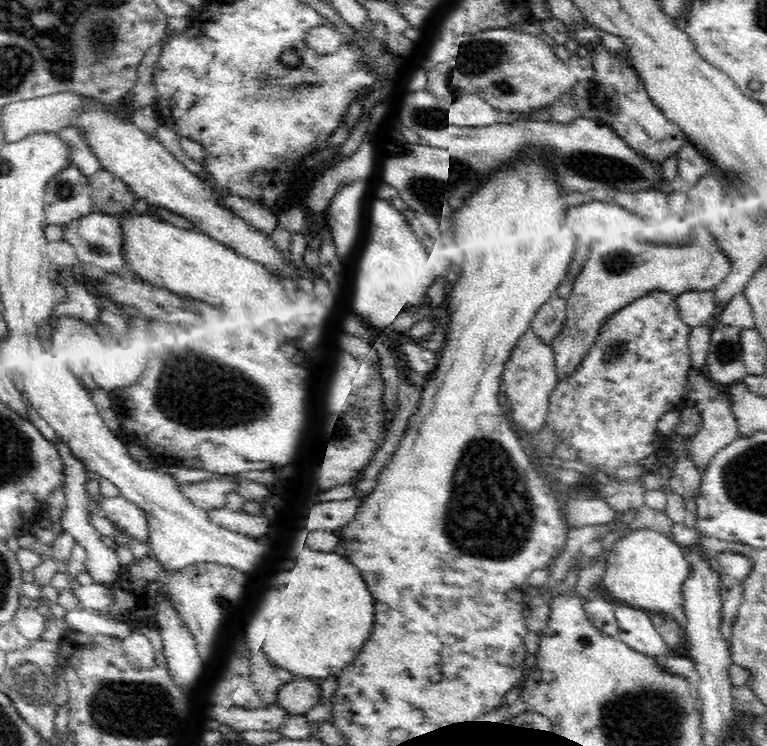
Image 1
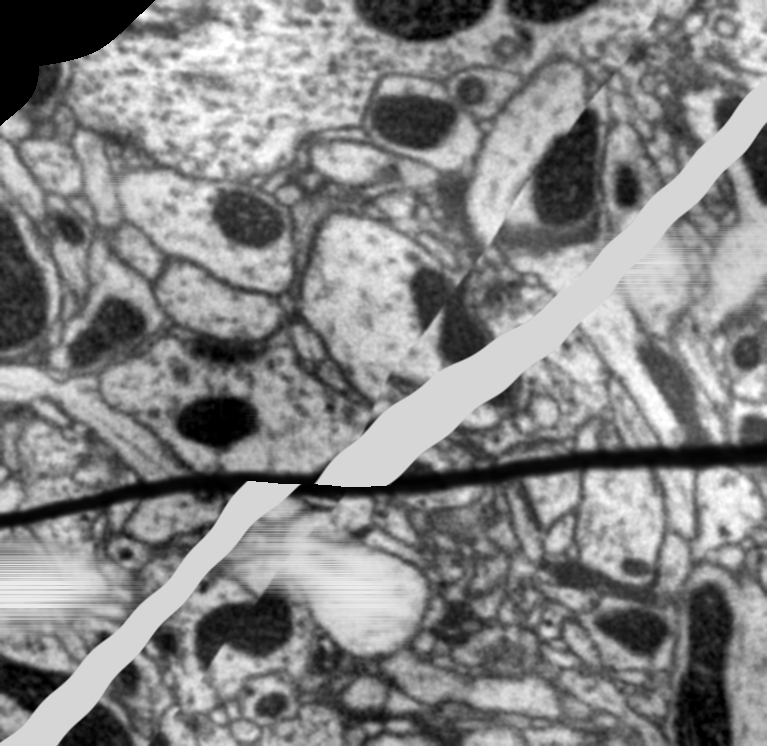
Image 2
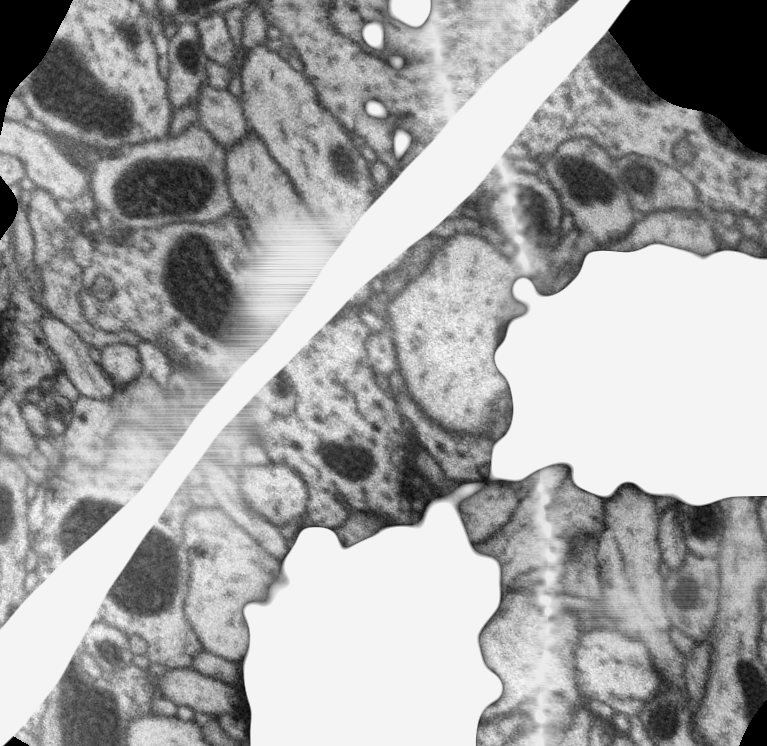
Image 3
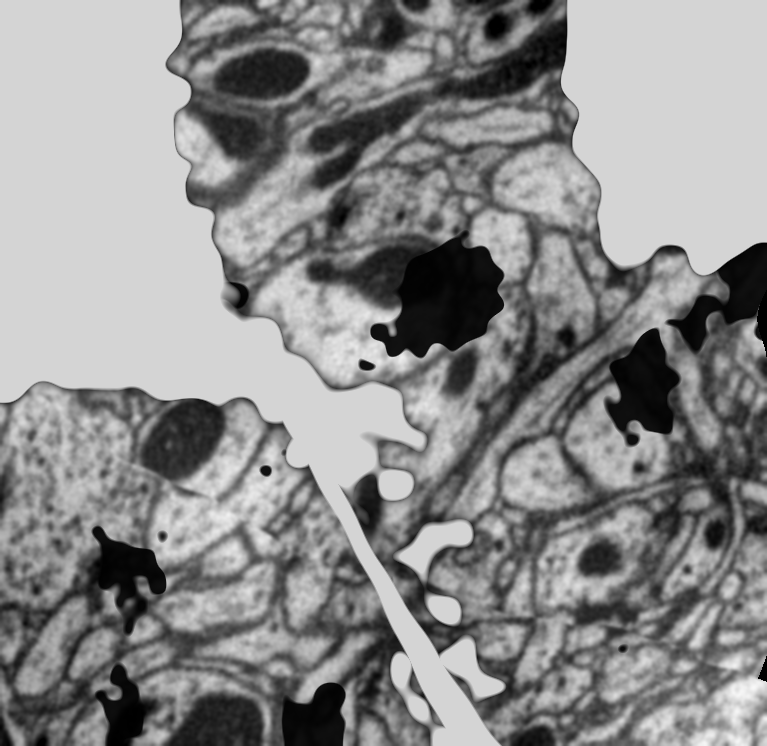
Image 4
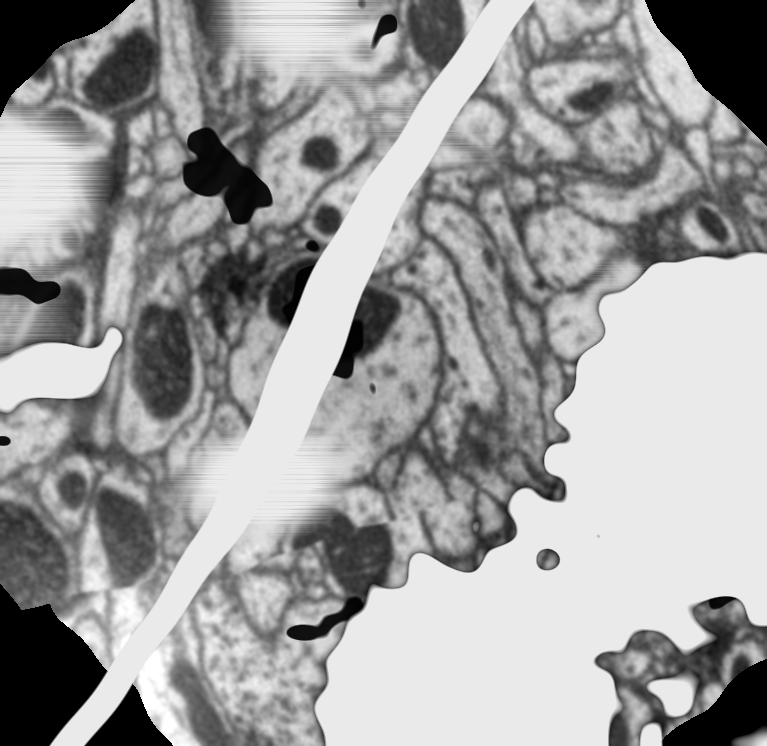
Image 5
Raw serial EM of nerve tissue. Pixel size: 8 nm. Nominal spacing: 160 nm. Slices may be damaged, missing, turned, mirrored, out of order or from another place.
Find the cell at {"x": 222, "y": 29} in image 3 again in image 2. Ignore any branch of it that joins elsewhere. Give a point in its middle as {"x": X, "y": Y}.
{"x": 54, "y": 166}

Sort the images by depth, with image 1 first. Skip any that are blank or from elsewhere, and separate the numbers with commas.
1, 3, 2, 4, 5

